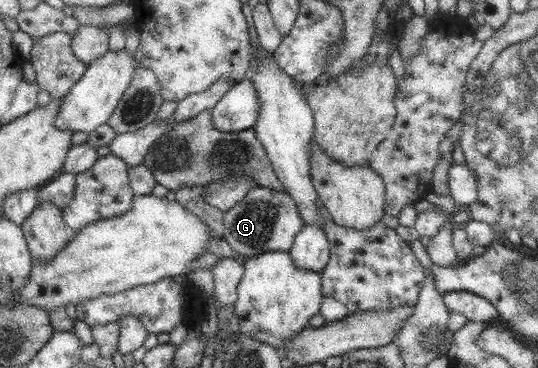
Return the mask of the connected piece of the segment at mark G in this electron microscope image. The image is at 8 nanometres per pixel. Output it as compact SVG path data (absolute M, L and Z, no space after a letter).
M253 186L240 203L224 212L223 227L221 238L234 253L248 258L266 252L288 252L294 237L304 228L304 219L297 204L285 192Z

